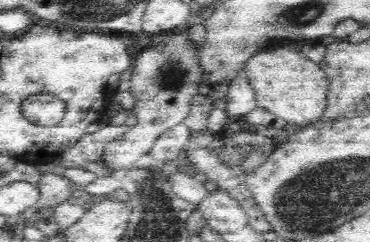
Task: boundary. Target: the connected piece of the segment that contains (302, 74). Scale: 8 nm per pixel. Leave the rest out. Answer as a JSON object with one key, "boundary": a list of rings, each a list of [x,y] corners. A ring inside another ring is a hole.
{"boundary":[[[283,44],[259,51],[248,60],[243,73],[254,91],[256,107],[282,119],[289,129],[300,130],[326,120],[328,78],[318,65],[302,57],[299,46]]]}

